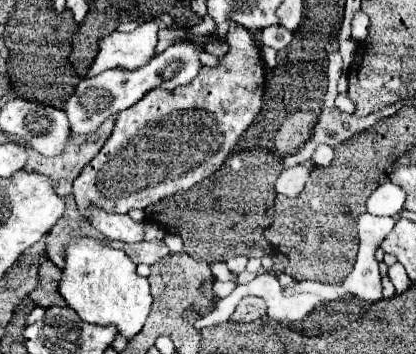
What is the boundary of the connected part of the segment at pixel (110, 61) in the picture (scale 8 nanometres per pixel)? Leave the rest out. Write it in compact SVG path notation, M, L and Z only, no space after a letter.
M147 20L139 24L133 32L121 34L113 32L105 36L99 44L99 54L87 72L87 78L97 76L111 68L139 68L151 60L157 46L157 24Z

